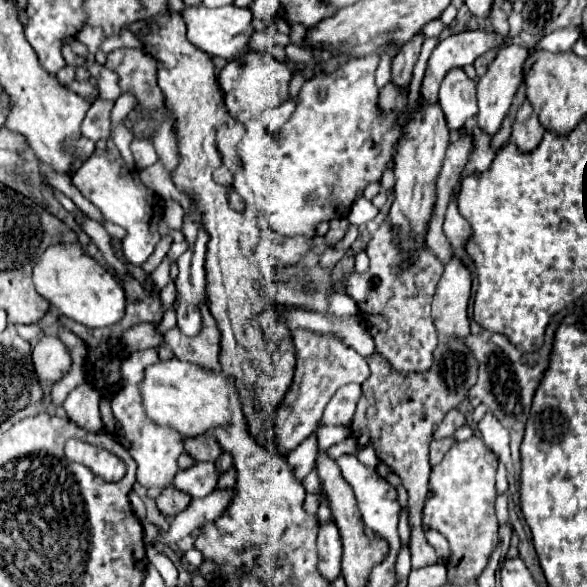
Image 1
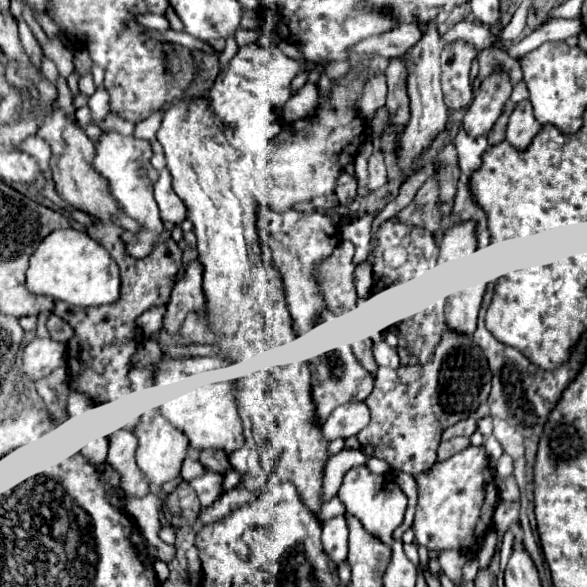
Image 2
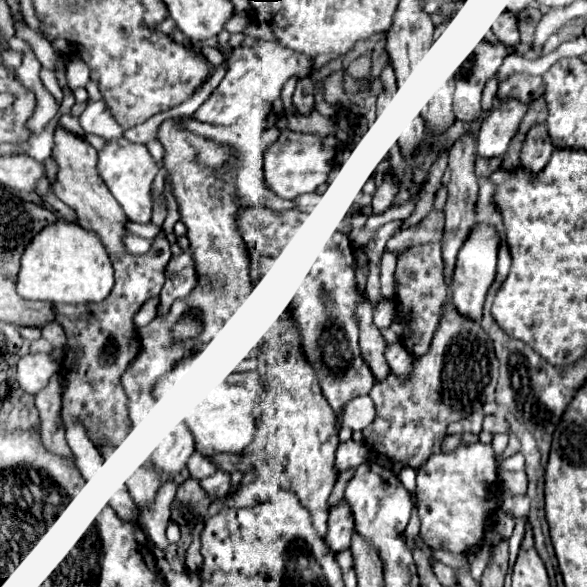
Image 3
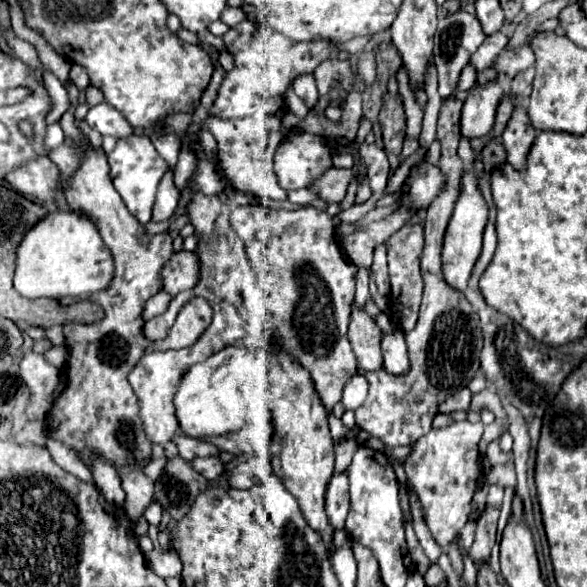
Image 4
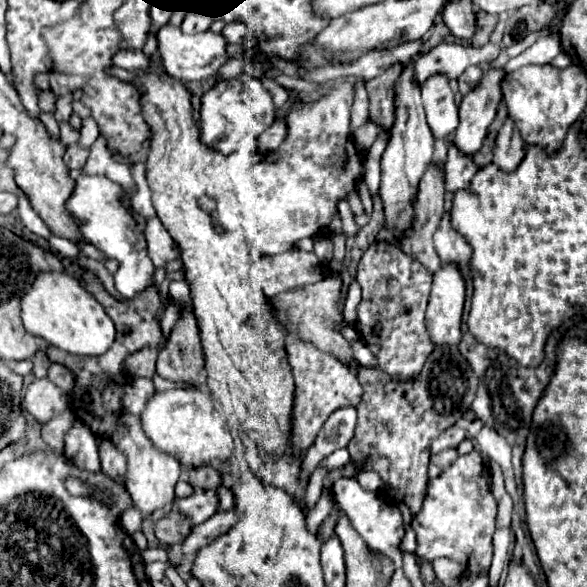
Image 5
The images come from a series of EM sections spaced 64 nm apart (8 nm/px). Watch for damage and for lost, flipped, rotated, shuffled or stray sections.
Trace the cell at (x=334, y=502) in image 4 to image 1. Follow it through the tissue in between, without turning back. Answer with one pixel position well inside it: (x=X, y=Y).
(x=329, y=540)

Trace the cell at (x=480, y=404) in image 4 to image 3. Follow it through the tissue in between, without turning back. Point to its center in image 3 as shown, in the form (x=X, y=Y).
(x=495, y=425)

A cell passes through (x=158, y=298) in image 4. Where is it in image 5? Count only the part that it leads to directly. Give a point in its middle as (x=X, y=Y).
(x=142, y=364)

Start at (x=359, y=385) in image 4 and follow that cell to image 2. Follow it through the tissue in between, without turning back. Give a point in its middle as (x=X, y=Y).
(x=350, y=419)

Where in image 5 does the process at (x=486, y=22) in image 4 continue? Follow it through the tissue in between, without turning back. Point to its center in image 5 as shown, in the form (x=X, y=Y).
(x=458, y=13)

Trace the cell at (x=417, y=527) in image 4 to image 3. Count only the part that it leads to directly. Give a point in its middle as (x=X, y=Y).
(x=445, y=573)

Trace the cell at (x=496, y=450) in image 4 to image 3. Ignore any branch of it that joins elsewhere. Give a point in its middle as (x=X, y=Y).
(x=512, y=483)

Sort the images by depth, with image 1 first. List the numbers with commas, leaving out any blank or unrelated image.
1, 5, 2, 3, 4

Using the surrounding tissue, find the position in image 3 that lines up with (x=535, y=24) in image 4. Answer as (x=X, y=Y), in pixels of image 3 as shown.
(x=555, y=48)

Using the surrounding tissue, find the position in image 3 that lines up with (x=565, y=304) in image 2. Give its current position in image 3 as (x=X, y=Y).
(x=569, y=297)

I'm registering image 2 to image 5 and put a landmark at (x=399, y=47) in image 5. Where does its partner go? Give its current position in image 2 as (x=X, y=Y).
(x=419, y=26)

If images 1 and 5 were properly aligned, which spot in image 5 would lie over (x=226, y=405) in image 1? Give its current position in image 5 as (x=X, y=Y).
(x=221, y=432)

